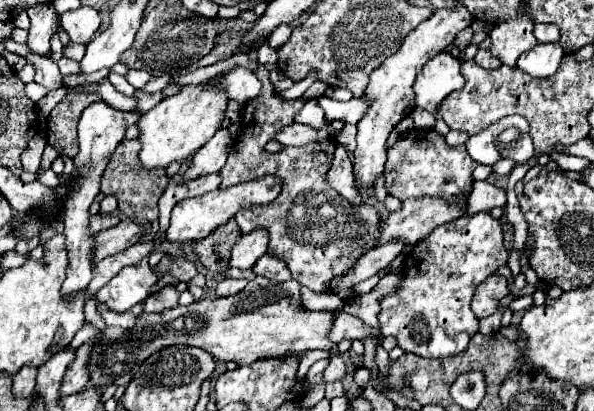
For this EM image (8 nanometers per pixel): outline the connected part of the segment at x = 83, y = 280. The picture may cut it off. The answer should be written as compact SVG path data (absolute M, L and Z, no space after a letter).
M106 102L92 104L82 112L82 118L80 118L80 124L78 124L80 152L74 158L74 170L68 176L70 190L68 190L68 198L66 198L66 204L64 204L64 208L66 208L64 210L64 236L66 236L66 246L68 246L68 258L70 258L68 276L66 276L64 286L62 286L62 290L66 294L84 290L92 280L94 234L90 232L90 224L88 224L88 218L90 218L88 208L94 202L96 194L100 192L100 178L102 178L102 172L108 166L112 152L122 142L126 128L136 124L138 118L140 116L136 112L122 112L122 110L108 106Z

